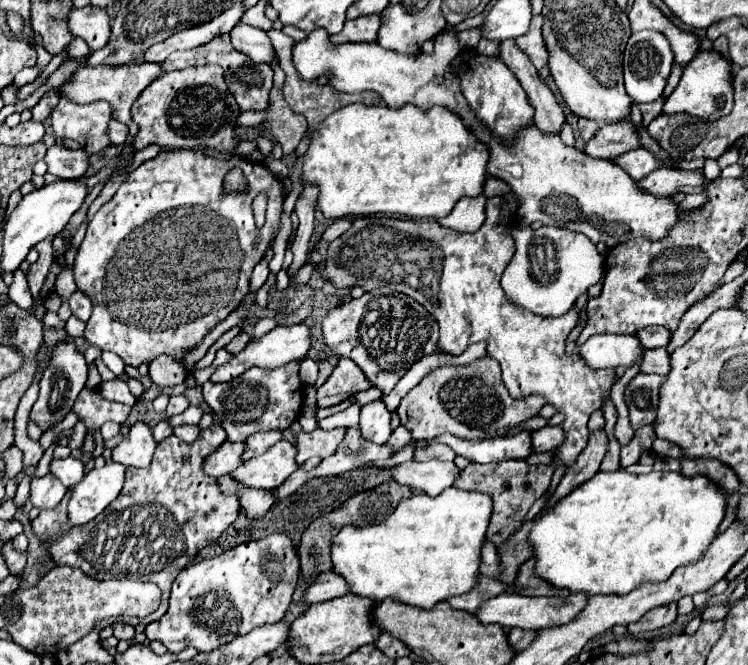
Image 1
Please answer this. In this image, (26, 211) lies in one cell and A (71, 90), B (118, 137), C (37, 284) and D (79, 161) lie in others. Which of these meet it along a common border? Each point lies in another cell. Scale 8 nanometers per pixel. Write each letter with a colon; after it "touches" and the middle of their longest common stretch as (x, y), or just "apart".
A: apart
B: apart
C: touches (43, 239)
D: touches (71, 178)

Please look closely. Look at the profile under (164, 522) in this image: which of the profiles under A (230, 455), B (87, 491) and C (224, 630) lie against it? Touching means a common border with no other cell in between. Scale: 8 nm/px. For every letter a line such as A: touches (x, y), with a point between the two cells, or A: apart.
A: touches (207, 458)
B: touches (98, 513)
C: touches (169, 594)

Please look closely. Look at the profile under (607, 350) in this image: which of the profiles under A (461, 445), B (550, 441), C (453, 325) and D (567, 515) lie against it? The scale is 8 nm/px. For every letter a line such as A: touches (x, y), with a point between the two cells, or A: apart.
A: apart
B: apart
C: touches (592, 367)
D: apart

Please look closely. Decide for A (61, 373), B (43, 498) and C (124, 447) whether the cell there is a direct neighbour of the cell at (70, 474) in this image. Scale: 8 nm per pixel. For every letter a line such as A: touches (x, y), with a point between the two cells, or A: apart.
A: apart
B: touches (58, 479)
C: apart

